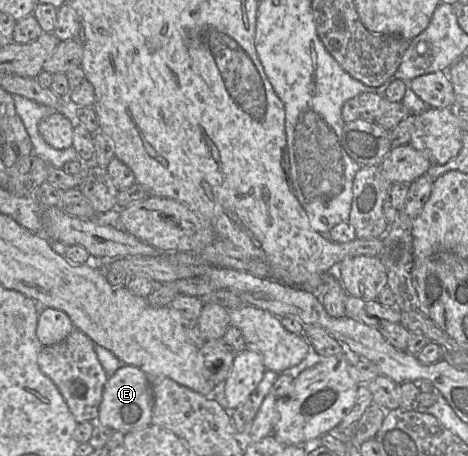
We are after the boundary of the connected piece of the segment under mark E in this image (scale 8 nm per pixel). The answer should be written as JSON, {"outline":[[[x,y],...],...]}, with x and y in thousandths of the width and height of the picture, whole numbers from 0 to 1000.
{"outline":[[[263,798],[231,827],[212,888],[207,928],[271,952],[325,930],[329,868],[318,825],[284,800]]]}

